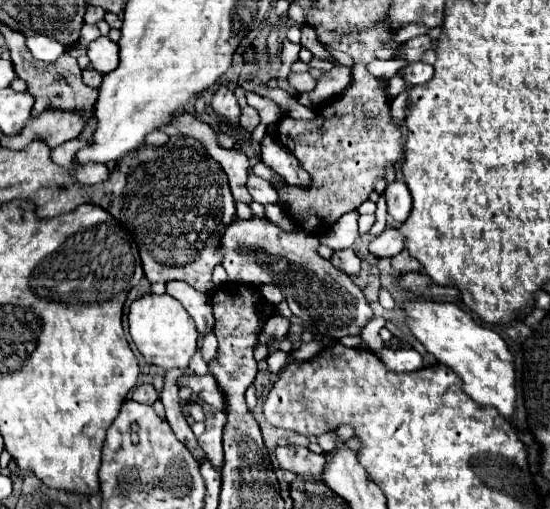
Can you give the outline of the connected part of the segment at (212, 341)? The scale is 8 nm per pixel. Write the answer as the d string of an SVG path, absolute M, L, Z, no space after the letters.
M210 330L204 336L203 345L201 349L203 358L207 364L209 363L209 361L212 361L215 358L215 355L217 353L217 347L218 347L217 338L214 334L214 331Z

